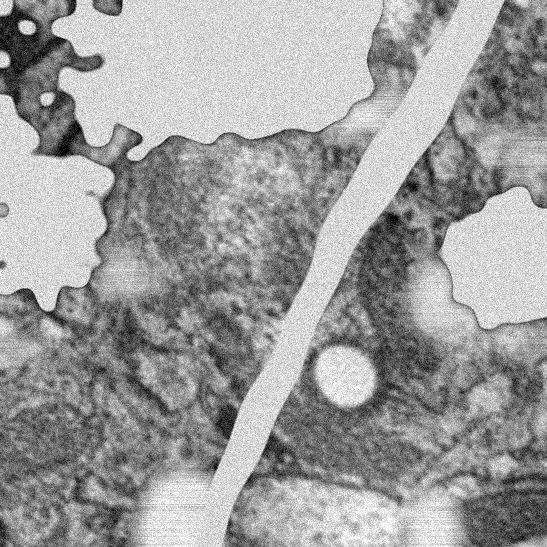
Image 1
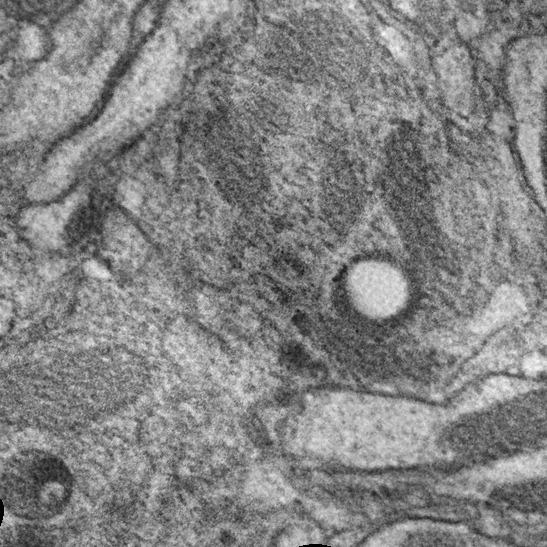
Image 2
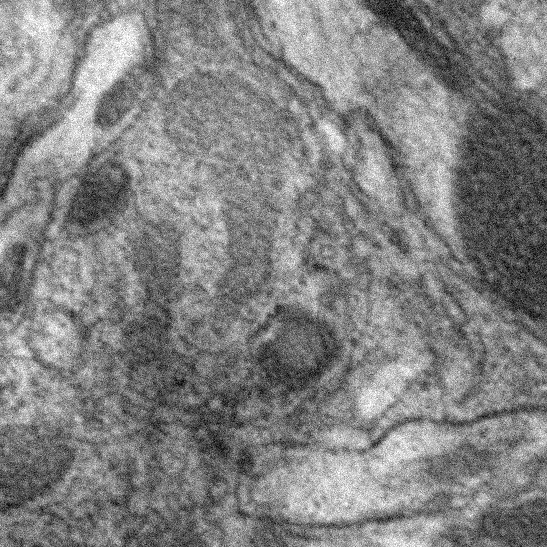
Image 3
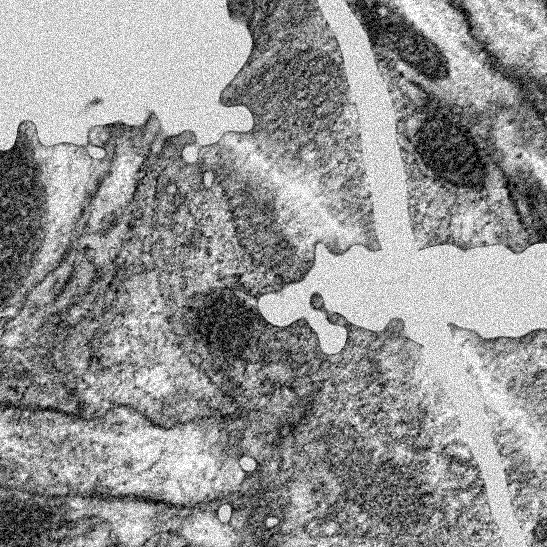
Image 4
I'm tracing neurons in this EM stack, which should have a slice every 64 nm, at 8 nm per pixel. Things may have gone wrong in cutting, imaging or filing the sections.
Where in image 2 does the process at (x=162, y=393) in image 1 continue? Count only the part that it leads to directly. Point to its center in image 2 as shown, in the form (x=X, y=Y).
(x=247, y=321)

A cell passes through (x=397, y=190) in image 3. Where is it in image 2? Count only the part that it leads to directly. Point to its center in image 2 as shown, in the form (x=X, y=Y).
(x=457, y=70)

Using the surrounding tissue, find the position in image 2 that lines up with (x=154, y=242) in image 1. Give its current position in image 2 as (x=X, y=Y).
(x=215, y=186)

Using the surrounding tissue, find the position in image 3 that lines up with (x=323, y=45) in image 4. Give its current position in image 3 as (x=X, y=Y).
(x=185, y=71)

